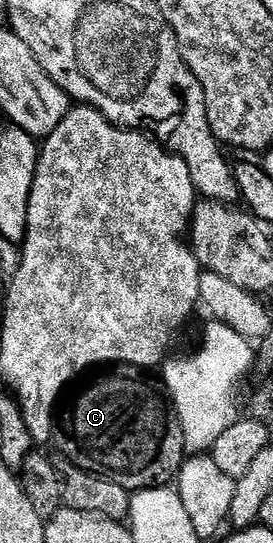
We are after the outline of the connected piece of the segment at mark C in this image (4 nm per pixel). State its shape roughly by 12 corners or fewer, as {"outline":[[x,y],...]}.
{"outline":[[140,371],[81,380],[59,452],[123,489],[186,460],[182,419]]}

